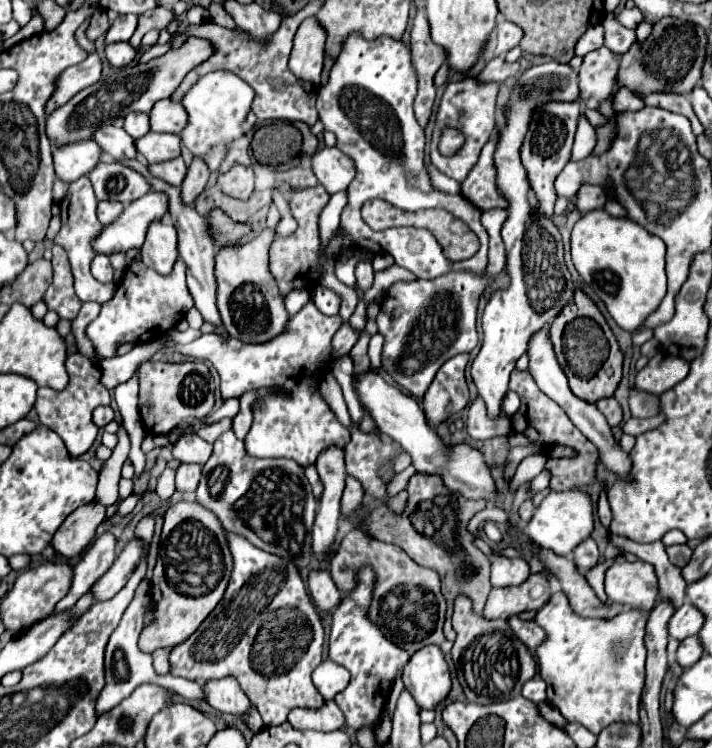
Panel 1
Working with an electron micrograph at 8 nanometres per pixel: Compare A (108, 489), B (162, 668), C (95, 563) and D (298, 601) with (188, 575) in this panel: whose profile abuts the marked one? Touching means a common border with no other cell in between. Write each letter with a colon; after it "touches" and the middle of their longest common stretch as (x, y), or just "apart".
A: apart
B: touches (161, 648)
C: apart
D: touches (221, 598)

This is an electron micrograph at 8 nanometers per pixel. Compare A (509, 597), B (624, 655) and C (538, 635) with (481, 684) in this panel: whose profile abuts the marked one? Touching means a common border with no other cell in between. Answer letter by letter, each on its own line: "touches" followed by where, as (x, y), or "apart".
A: touches (493, 618)
B: touches (536, 663)
C: touches (519, 638)

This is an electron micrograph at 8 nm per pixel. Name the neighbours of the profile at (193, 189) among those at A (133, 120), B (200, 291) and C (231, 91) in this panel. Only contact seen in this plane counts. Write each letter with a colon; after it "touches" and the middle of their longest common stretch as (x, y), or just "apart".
A: apart
B: touches (182, 201)
C: touches (205, 164)

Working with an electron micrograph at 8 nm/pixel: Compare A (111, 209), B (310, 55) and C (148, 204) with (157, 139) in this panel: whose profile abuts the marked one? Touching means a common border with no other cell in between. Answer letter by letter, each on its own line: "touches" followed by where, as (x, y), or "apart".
A: apart
B: apart
C: apart

